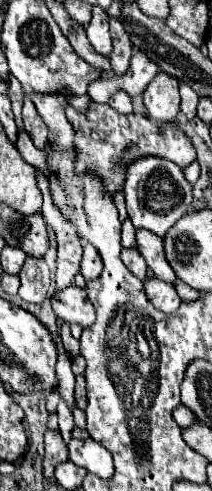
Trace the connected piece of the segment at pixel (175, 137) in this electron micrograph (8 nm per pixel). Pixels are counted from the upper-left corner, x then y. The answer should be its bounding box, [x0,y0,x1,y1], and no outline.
[68,103,196,195]

